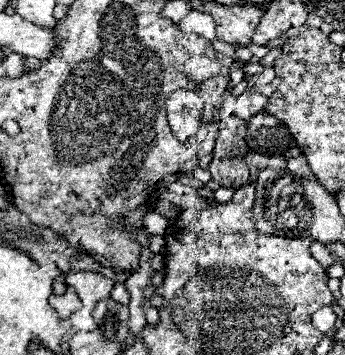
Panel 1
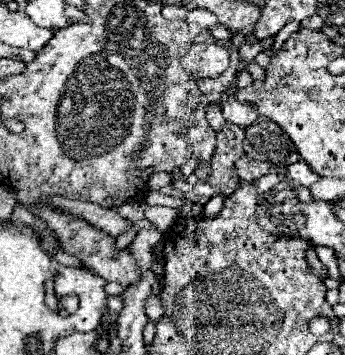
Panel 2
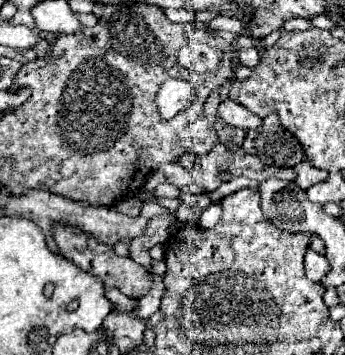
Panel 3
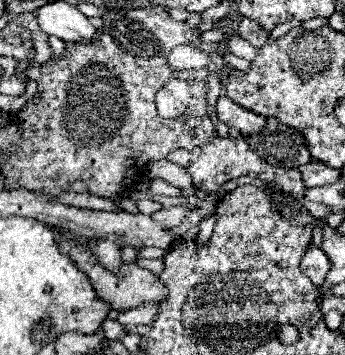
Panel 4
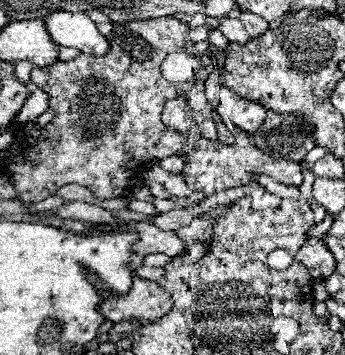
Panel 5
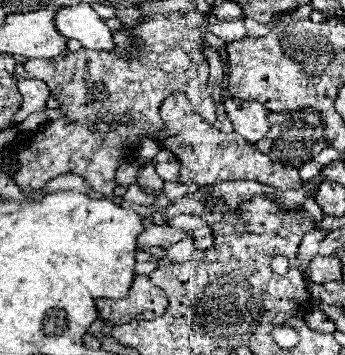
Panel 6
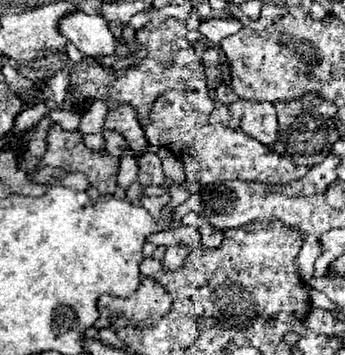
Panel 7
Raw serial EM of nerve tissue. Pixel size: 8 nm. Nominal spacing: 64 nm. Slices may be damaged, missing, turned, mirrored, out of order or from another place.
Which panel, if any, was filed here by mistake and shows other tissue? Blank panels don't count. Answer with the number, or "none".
none

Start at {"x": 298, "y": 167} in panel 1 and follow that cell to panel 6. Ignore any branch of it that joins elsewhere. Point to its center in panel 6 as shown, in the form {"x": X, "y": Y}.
{"x": 337, "y": 172}

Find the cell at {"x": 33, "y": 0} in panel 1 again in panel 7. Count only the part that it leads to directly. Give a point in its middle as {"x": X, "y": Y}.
{"x": 92, "y": 35}

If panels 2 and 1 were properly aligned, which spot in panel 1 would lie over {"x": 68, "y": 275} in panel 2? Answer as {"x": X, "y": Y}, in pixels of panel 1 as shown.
{"x": 73, "y": 271}

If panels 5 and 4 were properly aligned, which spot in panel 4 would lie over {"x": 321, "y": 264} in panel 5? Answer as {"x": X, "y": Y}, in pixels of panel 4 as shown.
{"x": 322, "y": 271}

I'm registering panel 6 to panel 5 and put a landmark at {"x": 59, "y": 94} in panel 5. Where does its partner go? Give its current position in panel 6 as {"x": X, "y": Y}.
{"x": 58, "y": 87}

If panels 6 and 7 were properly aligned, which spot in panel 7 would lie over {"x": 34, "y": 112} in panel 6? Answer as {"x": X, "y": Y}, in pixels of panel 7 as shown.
{"x": 29, "y": 113}

